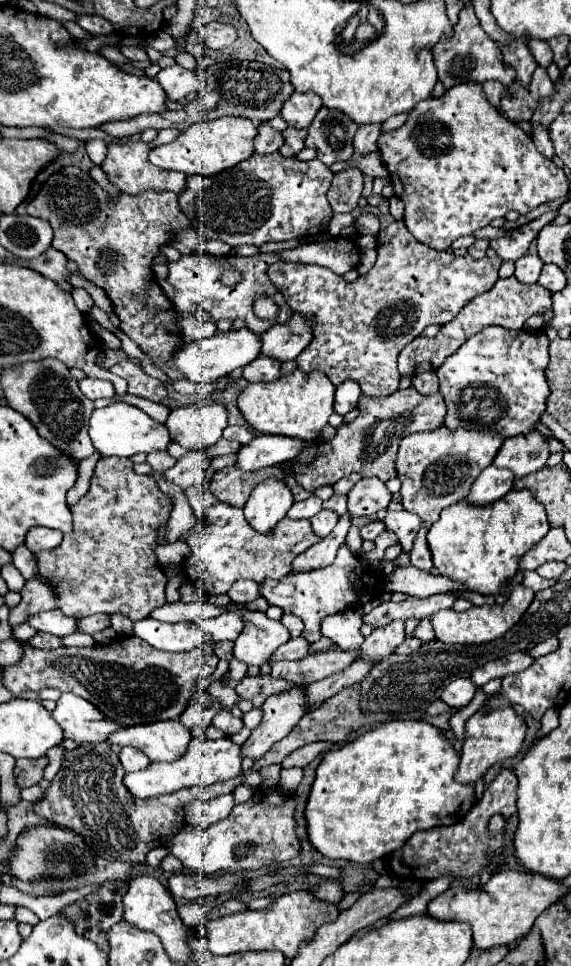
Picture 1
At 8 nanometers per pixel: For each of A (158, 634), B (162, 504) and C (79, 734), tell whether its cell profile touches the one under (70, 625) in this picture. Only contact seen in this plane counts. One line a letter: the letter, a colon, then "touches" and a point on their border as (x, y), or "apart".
A: apart
B: touches (66, 614)
C: apart

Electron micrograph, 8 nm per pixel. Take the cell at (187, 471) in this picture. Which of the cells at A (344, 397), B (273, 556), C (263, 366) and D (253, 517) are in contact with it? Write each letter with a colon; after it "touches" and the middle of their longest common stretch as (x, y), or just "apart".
A: apart
B: touches (205, 475)
C: apart
D: apart

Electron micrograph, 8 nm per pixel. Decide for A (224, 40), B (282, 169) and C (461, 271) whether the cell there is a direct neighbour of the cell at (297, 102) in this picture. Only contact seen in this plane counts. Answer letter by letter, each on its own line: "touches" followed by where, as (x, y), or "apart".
A: apart
B: apart
C: apart

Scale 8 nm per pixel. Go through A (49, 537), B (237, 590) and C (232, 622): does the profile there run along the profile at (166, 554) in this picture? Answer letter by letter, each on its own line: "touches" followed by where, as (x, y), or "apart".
A: apart
B: apart
C: apart

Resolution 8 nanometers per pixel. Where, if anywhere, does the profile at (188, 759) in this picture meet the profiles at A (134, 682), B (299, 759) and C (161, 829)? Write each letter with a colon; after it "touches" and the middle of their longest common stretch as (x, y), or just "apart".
A: apart
B: apart
C: touches (176, 790)

